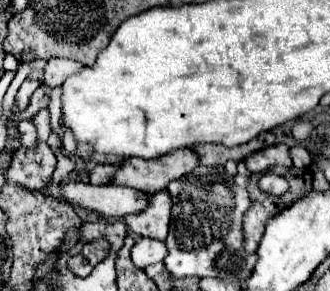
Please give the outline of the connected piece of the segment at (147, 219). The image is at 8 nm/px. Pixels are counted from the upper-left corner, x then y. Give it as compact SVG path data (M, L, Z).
M159 191L149 195L149 205L137 215L127 215L125 221L129 229L141 237L151 237L163 241L167 237L167 227L171 219L171 195Z

